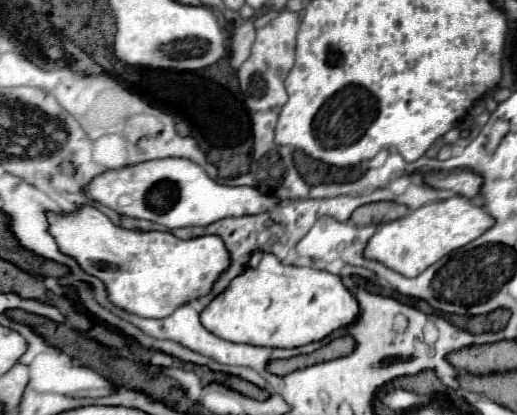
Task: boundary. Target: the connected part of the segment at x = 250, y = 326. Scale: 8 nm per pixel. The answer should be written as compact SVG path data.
M254 252L246 272L234 278L226 292L202 310L200 320L206 330L228 342L296 348L320 342L334 330L348 328L358 316L360 306L338 276L304 266L284 266L274 254Z

